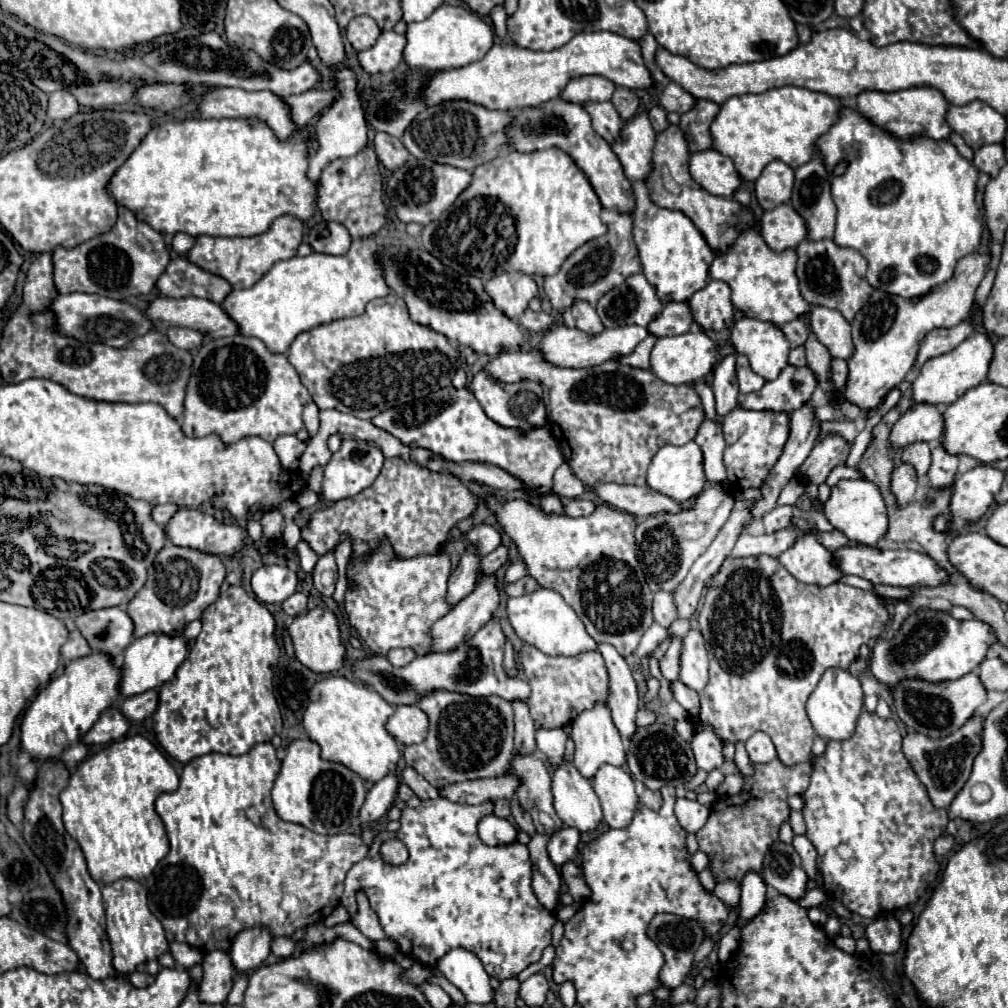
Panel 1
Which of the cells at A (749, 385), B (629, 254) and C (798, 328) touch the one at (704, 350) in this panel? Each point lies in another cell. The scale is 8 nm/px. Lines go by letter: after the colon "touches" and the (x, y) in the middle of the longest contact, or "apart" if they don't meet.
A: apart
B: apart
C: apart

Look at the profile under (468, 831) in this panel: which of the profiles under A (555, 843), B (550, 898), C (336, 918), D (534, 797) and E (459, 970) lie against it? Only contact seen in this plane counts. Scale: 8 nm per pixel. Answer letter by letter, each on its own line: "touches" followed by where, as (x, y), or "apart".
A: apart
B: touches (532, 886)
C: touches (345, 909)
D: apart
E: touches (468, 951)

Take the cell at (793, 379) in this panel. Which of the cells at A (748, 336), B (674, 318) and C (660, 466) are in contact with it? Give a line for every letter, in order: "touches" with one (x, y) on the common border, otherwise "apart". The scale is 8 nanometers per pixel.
A: touches (778, 375)
B: apart
C: apart

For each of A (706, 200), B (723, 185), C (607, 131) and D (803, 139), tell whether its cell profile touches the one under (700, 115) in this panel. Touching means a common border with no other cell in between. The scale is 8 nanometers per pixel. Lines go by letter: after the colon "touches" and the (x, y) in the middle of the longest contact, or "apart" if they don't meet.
A: touches (684, 138)
B: touches (701, 151)
C: apart
D: touches (710, 126)

